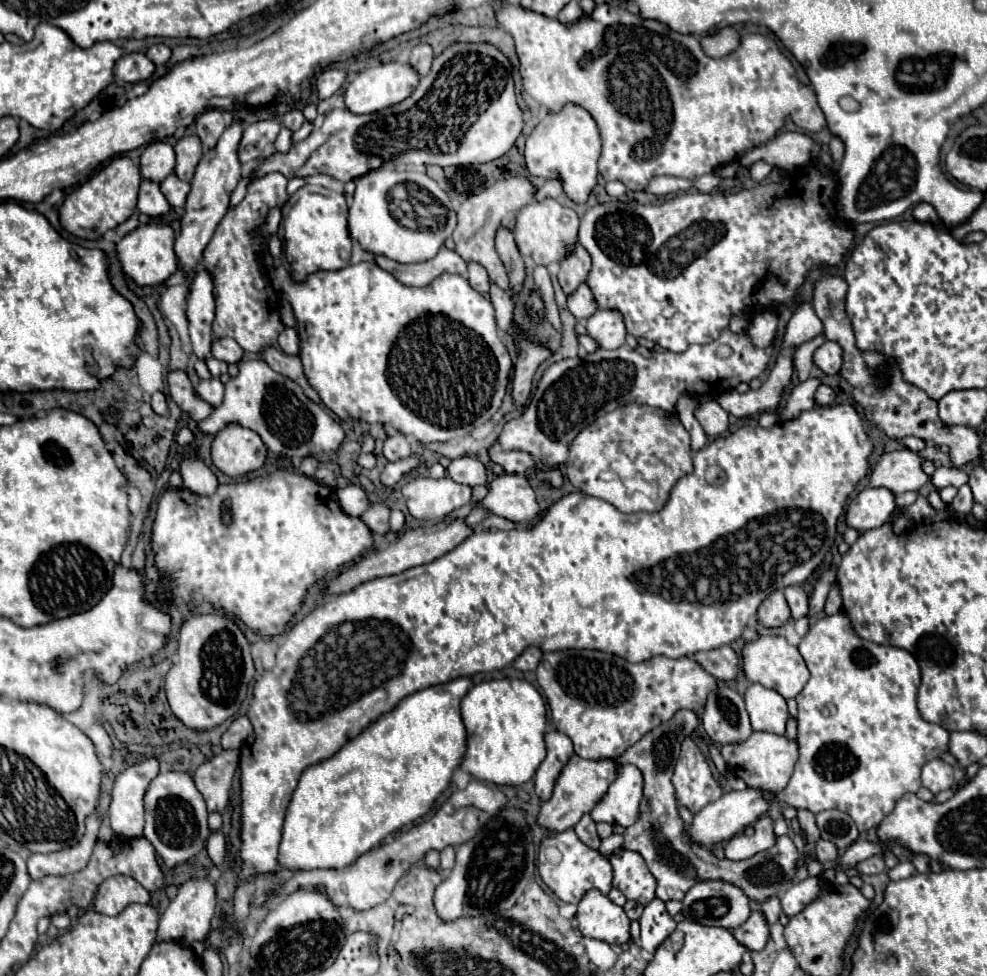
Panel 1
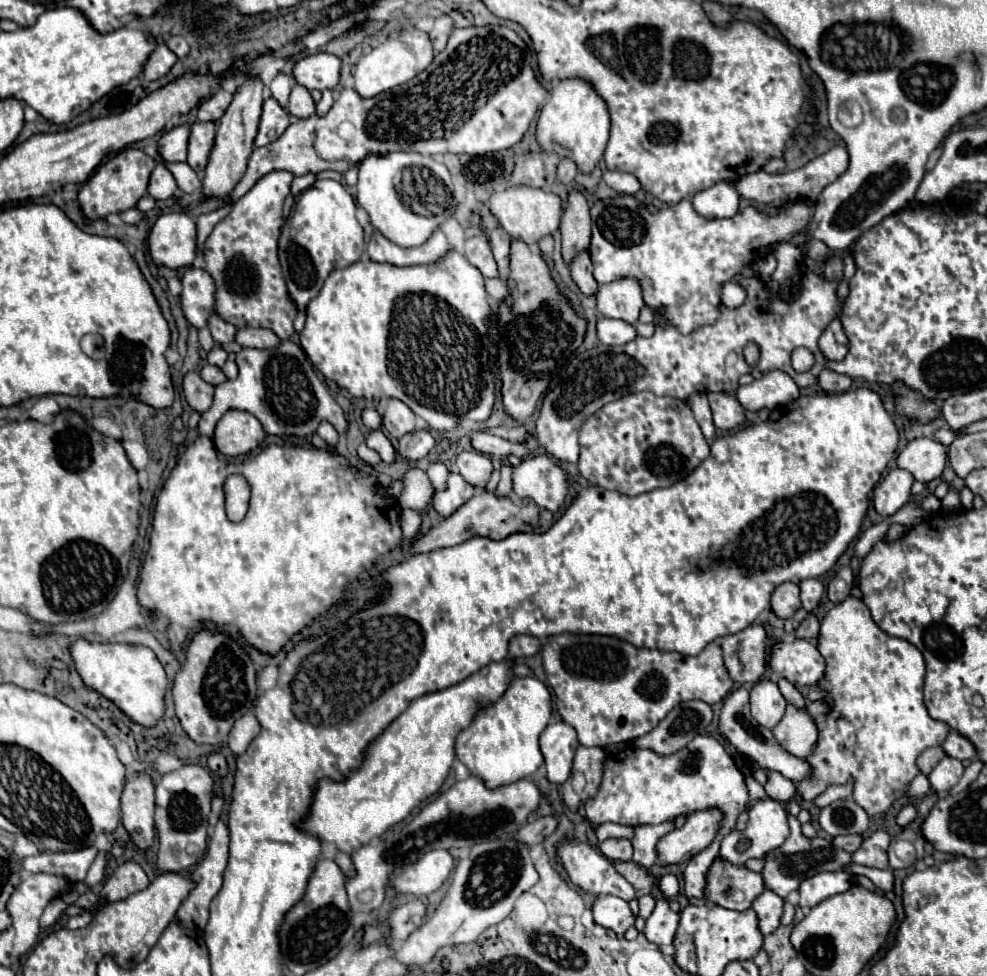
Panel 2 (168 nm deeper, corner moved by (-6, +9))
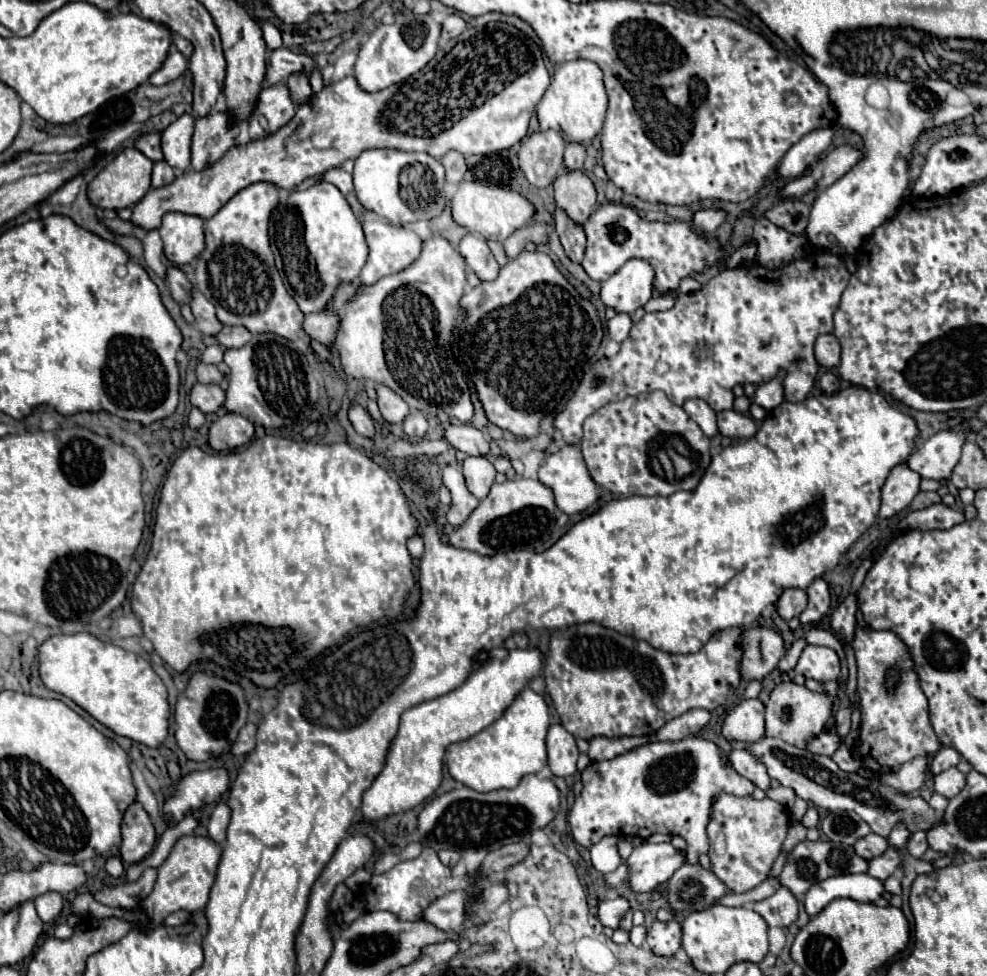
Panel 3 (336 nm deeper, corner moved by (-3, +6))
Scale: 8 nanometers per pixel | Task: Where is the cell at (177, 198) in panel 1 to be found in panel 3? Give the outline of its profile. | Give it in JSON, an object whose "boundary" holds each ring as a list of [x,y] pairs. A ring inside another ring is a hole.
{"boundary":[[[145,133],[139,139],[135,139],[135,147],[143,151],[151,161],[159,161],[159,149],[161,149],[161,135],[159,133]]]}

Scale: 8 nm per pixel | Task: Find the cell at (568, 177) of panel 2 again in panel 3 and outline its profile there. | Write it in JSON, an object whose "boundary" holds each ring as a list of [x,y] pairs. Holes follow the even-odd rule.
{"boundary":[[[569,143],[565,147],[565,167],[567,169],[583,169],[583,161],[585,161],[585,145]]]}

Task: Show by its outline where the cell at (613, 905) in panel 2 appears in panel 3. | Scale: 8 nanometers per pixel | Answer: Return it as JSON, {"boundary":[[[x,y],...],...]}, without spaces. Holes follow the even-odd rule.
{"boundary":[[[617,897],[617,899],[607,899],[599,905],[599,921],[601,925],[605,927],[611,927],[611,929],[617,929],[619,927],[619,921],[623,919],[623,915],[629,911],[629,901],[623,899],[623,897]]]}

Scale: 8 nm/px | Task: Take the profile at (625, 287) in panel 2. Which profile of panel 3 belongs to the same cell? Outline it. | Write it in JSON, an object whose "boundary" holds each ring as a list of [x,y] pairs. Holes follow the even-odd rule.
{"boundary":[[[629,259],[601,287],[601,299],[617,313],[633,313],[653,295],[655,271],[645,259]]]}

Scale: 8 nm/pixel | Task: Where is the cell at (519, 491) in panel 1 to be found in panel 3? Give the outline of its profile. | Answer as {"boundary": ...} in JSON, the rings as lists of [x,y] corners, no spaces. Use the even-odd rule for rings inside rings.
{"boundary":[[[565,445],[561,447],[557,453],[549,455],[547,463],[539,469],[539,481],[549,485],[555,493],[555,503],[561,511],[565,511],[567,515],[575,515],[575,513],[583,513],[585,509],[593,507],[601,495],[603,489],[591,479],[591,473],[583,461],[581,449],[577,445]]]}

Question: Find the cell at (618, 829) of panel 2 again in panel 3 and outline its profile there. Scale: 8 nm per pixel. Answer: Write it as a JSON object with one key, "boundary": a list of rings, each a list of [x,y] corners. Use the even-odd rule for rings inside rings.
{"boundary":[[[603,837],[595,847],[591,847],[591,863],[599,873],[611,873],[623,863],[617,853],[619,841],[621,837]]]}

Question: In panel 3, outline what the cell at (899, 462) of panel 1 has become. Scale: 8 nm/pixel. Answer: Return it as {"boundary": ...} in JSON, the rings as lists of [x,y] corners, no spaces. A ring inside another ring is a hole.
{"boundary":[[[939,431],[929,437],[907,461],[909,469],[929,479],[949,479],[953,467],[961,459],[963,443],[967,443],[971,431]]]}

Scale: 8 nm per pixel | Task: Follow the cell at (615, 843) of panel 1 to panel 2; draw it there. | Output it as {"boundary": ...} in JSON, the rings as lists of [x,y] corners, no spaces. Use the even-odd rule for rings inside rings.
{"boundary":[[[609,838],[599,843],[599,849],[609,860],[632,860],[632,844],[626,838]]]}

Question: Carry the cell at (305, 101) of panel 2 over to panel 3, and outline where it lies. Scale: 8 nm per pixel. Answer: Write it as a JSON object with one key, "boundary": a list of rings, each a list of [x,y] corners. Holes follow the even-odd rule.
{"boundary":[[[299,71],[295,75],[289,75],[287,79],[287,85],[289,85],[289,91],[291,91],[291,97],[295,99],[295,103],[303,103],[311,97],[311,85],[309,85],[309,77],[307,73]]]}

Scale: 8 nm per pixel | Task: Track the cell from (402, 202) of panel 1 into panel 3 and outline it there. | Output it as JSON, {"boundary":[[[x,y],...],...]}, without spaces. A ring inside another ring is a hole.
{"boundary":[[[367,149],[355,159],[353,185],[355,185],[357,199],[361,201],[365,209],[377,213],[379,217],[385,217],[387,221],[395,225],[405,225],[405,223],[419,221],[419,219],[433,219],[441,215],[441,211],[447,205],[443,183],[445,183],[443,165],[427,153],[415,153],[415,151],[409,153],[409,151],[395,151],[395,149]]]}

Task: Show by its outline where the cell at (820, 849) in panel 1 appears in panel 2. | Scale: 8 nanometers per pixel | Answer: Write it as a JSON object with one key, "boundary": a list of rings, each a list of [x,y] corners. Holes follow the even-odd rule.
{"boundary":[[[834,836],[832,844],[834,844],[834,848],[842,848],[842,850],[852,854],[862,844],[862,836]]]}

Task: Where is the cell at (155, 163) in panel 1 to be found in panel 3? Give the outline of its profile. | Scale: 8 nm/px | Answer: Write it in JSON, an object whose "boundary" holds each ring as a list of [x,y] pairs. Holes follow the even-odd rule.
{"boundary":[[[185,113],[163,131],[165,161],[179,171],[185,171],[191,165],[193,125],[195,125],[195,119],[189,113]]]}

